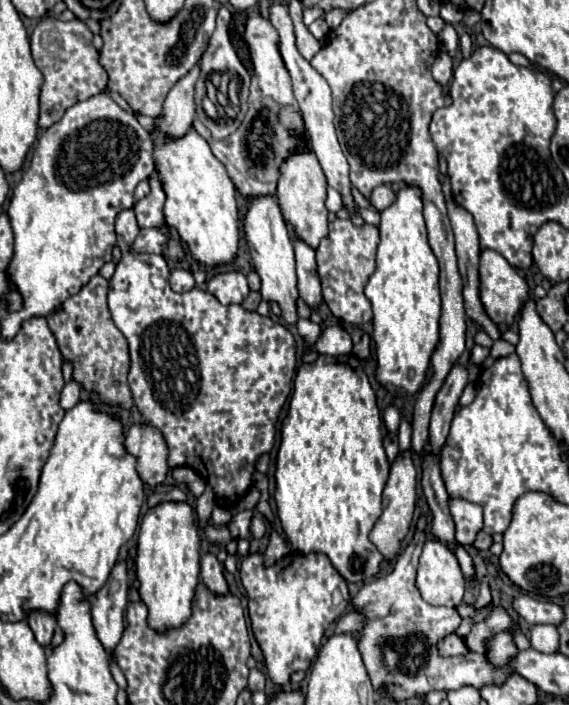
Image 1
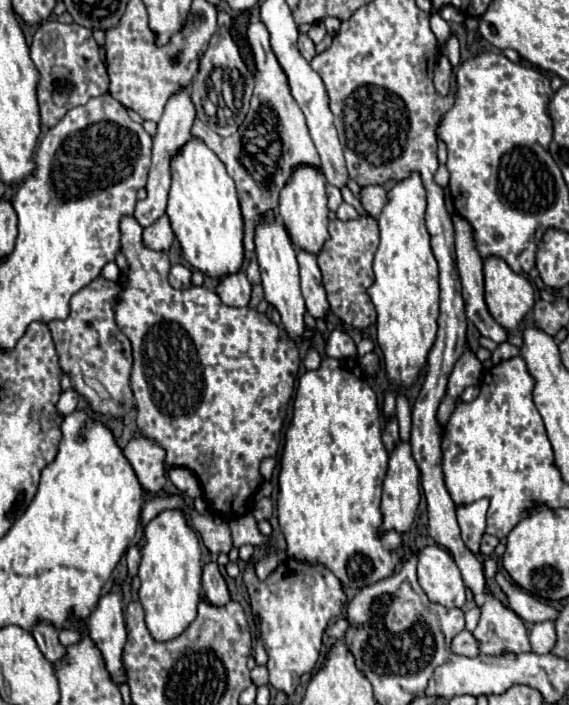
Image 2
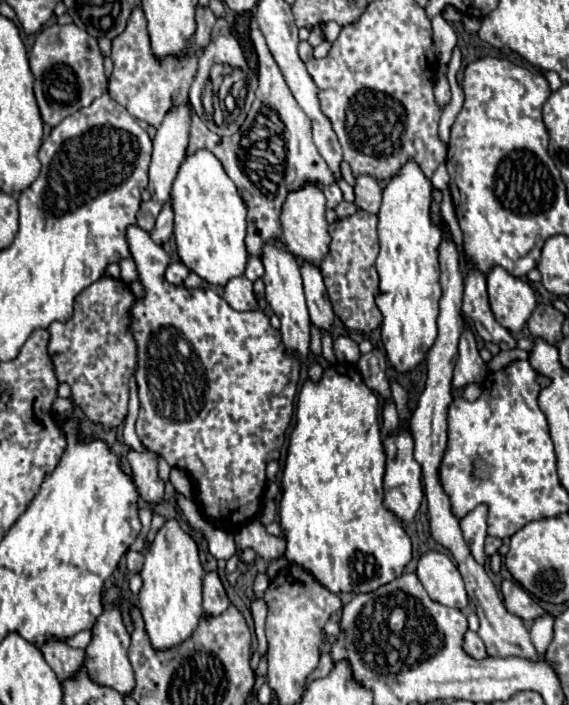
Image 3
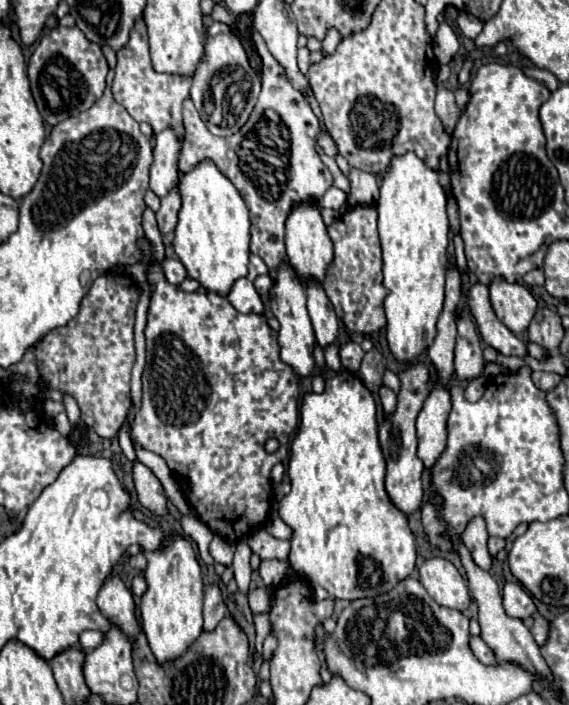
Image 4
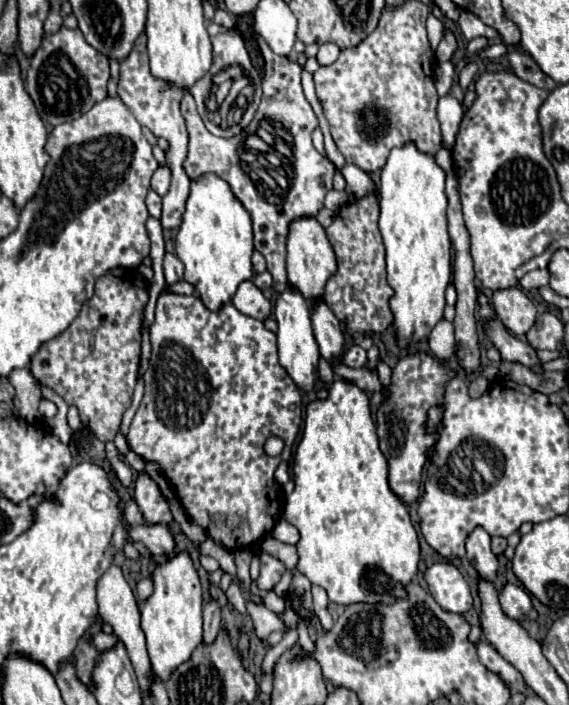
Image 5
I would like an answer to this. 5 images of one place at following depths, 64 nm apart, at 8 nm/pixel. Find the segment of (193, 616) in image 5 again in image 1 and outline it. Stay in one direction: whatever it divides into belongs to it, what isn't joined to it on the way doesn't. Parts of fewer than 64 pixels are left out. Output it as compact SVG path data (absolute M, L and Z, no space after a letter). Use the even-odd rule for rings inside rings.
M166 502L146 512L138 536L136 574L140 580L140 598L148 606L148 624L152 630L164 634L188 622L200 582L200 536L192 508L186 502Z

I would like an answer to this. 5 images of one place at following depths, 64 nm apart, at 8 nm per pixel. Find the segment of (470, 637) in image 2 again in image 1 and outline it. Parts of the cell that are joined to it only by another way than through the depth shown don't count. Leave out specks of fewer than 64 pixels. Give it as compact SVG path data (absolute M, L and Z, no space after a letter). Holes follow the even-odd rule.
M452 634L448 638L444 638L444 644L440 644L440 654L442 656L460 656L460 654L468 654L470 648L466 644L466 640L458 634Z

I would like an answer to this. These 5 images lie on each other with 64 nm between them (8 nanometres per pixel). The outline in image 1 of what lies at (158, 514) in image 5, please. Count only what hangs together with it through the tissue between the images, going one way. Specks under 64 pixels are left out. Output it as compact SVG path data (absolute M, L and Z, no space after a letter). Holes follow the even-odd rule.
M134 424L124 442L128 454L136 458L136 470L144 484L158 486L168 474L168 448L162 434L148 424Z

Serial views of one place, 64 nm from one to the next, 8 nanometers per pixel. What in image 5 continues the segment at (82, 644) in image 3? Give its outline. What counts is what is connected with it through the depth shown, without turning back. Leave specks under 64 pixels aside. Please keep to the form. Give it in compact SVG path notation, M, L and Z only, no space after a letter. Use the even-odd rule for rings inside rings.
M100 632L92 638L92 644L100 651L112 649L117 641L118 639L114 634L106 634L104 632Z

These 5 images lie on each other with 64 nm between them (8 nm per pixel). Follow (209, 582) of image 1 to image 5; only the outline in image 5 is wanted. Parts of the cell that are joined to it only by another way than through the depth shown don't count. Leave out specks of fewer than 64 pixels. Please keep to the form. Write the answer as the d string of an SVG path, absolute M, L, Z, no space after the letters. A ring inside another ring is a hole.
M212 600L204 608L204 642L212 644L220 632L220 606Z

